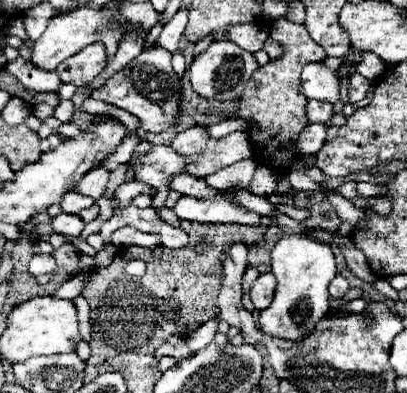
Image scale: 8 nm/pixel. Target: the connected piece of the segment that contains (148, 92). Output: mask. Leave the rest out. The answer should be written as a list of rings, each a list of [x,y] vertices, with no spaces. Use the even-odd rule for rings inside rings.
[[[163,47],[141,51],[141,55],[137,55],[125,69],[117,71],[105,81],[103,87],[95,89],[93,97],[133,113],[141,121],[141,127],[147,131],[165,131],[167,127],[175,125],[181,95],[181,83],[171,67],[171,57],[173,55]]]

